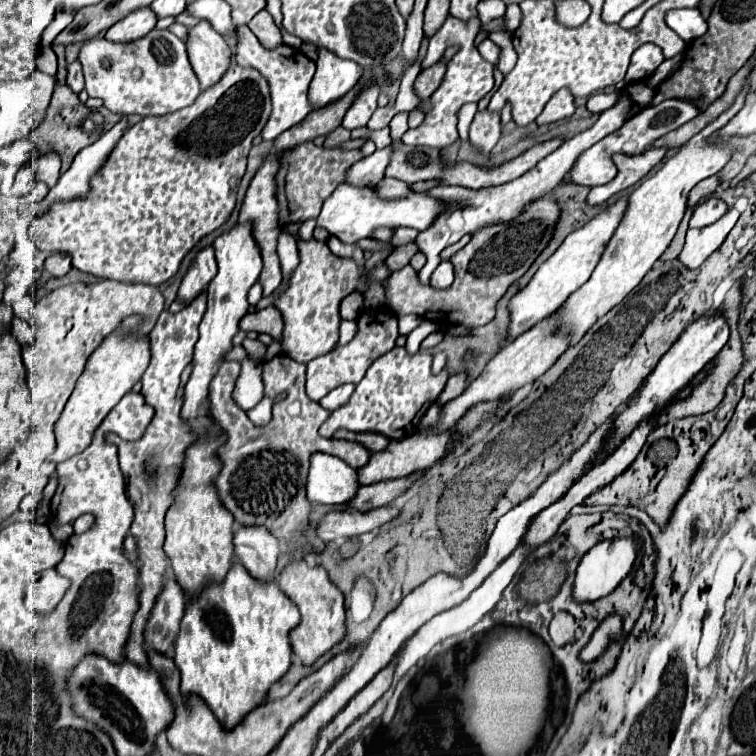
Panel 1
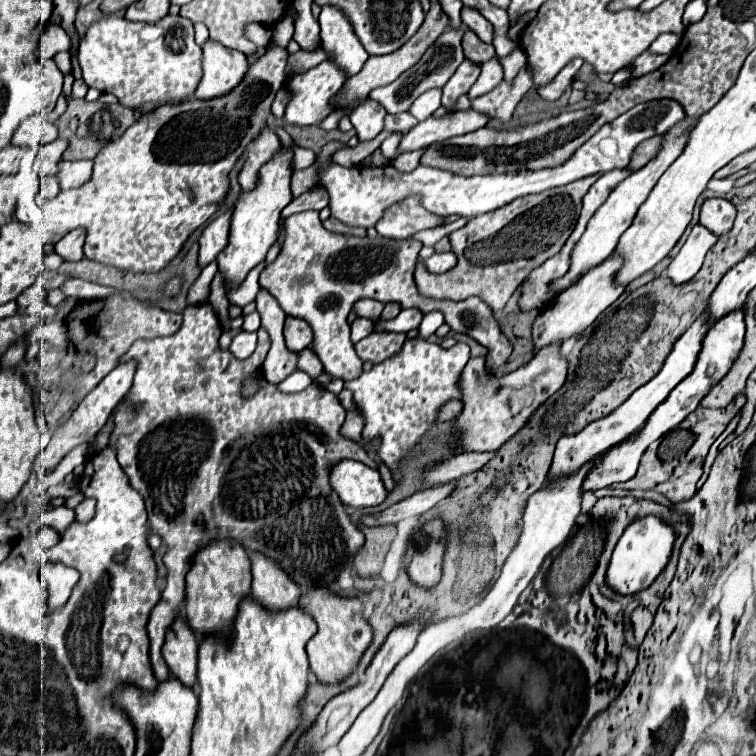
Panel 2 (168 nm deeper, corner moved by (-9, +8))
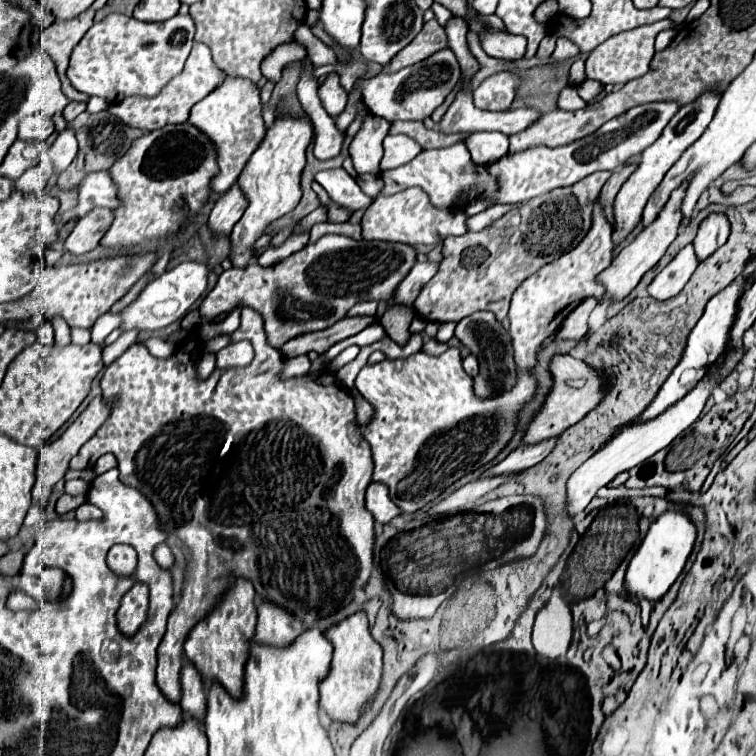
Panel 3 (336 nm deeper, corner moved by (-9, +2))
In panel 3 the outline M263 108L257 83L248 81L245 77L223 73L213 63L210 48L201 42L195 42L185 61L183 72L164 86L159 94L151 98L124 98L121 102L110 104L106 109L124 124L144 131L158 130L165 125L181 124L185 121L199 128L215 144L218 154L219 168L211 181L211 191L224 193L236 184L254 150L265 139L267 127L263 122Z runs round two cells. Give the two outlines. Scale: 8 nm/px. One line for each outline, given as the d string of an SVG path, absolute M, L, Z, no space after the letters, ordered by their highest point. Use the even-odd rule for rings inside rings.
M195 42L185 61L183 72L164 86L159 94L151 98L144 98L144 96L124 98L121 102L110 104L106 109L110 114L120 118L124 124L144 131L158 130L165 125L181 124L188 121L194 104L203 100L207 94L221 84L223 74L222 70L213 63L210 48L201 42Z
M223 74L223 81L216 86L203 100L194 104L188 121L207 134L217 150L218 173L211 181L211 191L224 193L236 184L241 171L249 158L263 142L267 127L263 122L264 104L261 103L260 89L257 83L245 77Z

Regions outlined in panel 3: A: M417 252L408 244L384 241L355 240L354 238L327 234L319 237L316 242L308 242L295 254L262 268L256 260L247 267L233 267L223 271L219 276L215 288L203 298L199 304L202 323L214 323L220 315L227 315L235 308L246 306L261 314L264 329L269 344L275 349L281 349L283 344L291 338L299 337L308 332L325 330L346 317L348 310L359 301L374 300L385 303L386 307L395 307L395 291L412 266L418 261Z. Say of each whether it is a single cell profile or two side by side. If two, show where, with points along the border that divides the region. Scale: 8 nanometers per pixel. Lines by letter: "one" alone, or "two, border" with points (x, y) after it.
A: one

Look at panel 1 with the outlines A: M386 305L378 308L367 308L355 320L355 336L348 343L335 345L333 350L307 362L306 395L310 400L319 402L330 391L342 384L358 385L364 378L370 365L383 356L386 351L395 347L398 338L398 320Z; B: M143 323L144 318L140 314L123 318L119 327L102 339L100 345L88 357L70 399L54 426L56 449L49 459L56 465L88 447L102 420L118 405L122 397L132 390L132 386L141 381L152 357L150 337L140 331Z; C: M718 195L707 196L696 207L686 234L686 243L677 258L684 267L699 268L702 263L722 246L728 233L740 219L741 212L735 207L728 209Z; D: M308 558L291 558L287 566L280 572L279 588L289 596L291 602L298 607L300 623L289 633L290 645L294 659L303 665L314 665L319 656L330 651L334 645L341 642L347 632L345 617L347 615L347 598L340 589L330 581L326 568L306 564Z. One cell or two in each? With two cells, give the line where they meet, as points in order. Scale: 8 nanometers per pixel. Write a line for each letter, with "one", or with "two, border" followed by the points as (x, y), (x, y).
A: one
B: one
C: two, border (729, 209), (708, 225), (689, 229)
D: one

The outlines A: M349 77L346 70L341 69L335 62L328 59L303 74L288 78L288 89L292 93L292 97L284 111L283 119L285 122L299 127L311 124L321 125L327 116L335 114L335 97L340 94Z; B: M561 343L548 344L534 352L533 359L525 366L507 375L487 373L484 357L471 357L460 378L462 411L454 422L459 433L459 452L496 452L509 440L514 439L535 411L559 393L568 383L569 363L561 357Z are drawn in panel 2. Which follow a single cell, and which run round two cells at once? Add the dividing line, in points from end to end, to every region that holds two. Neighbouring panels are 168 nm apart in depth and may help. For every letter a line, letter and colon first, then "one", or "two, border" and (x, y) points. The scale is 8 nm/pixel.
A: one
B: one

